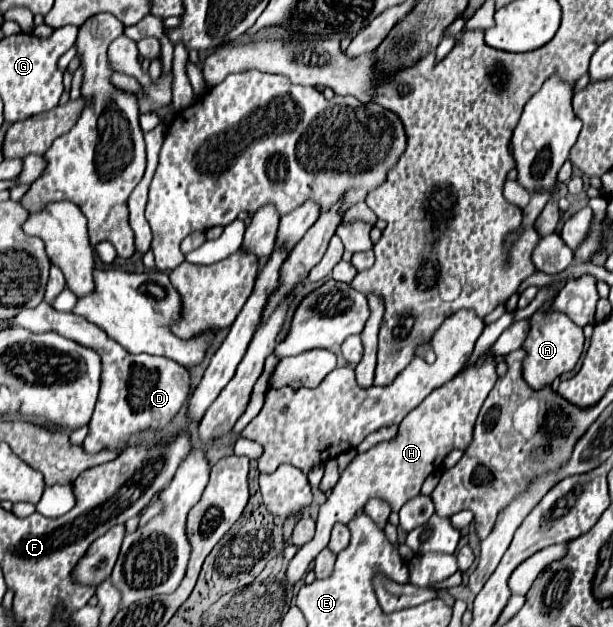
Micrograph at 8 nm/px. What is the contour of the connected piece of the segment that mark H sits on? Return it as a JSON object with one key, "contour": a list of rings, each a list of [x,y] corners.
{"contour":[[[483,355],[469,371],[459,373],[449,383],[433,391],[419,407],[415,407],[399,427],[399,435],[389,443],[379,443],[371,447],[365,453],[357,453],[353,461],[347,465],[347,469],[341,473],[341,479],[331,489],[331,495],[319,509],[317,517],[317,533],[313,541],[309,541],[305,547],[297,551],[297,555],[291,559],[287,569],[287,581],[295,583],[299,581],[309,563],[327,547],[329,535],[335,523],[347,525],[349,519],[355,517],[357,509],[367,503],[371,495],[377,495],[385,501],[389,501],[393,511],[399,511],[409,499],[417,497],[421,493],[423,481],[441,467],[443,459],[453,449],[465,449],[471,443],[473,423],[477,419],[477,413],[493,389],[497,381],[495,375],[495,363],[491,355]]]}

